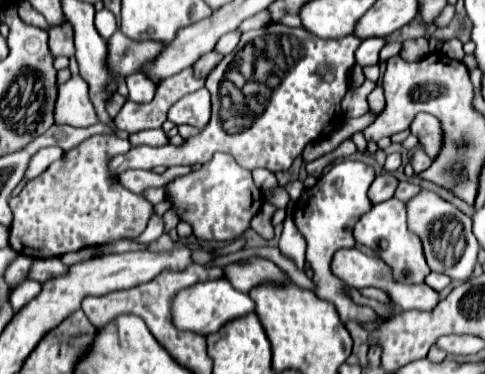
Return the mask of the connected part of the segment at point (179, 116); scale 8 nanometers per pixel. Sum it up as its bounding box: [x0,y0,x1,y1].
[168,88,210,130]

